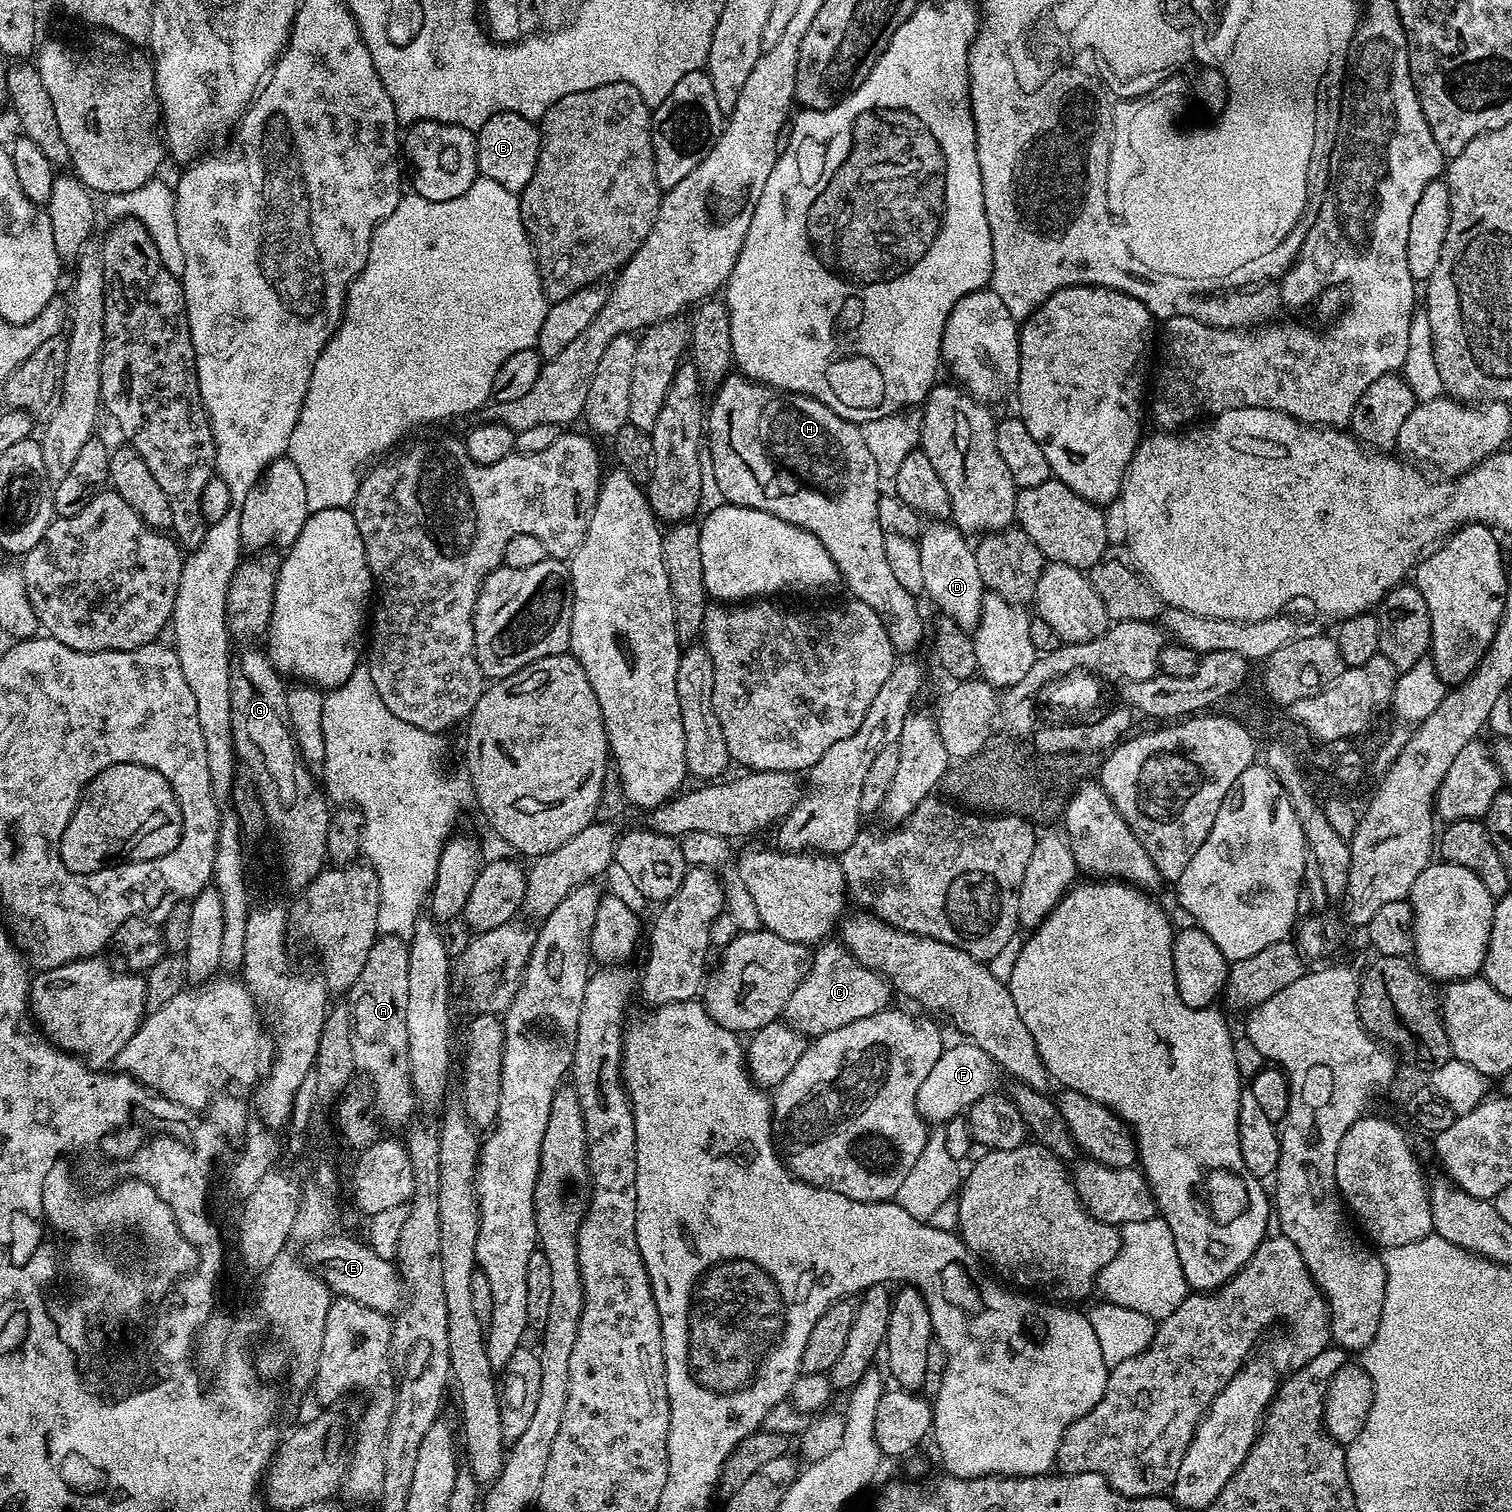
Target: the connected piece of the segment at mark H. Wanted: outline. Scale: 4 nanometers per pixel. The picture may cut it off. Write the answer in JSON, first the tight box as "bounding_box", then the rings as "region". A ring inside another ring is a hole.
{"bounding_box":[706,374,926,654],"region":[[[728,374],[724,377],[723,380],[720,381],[718,387],[715,389],[716,397],[712,400],[712,409],[708,408],[706,412],[706,452],[712,455],[712,472],[710,468],[710,476],[716,479],[716,488],[718,491],[724,495],[723,499],[727,501],[729,504],[742,504],[745,508],[755,508],[758,512],[765,512],[766,514],[774,514],[774,518],[782,518],[787,524],[797,524],[799,528],[805,528],[807,532],[816,536],[818,538],[818,542],[822,542],[822,546],[826,546],[826,550],[830,554],[830,558],[833,562],[836,563],[836,568],[840,571],[840,575],[842,577],[842,584],[845,584],[846,587],[849,588],[851,595],[855,597],[857,600],[861,600],[862,602],[866,602],[866,606],[870,606],[875,610],[882,618],[882,622],[888,625],[888,633],[890,634],[890,642],[893,646],[896,647],[897,653],[900,654],[912,654],[916,647],[920,644],[920,639],[925,639],[926,636],[926,628],[924,632],[924,620],[920,617],[920,608],[916,603],[918,603],[917,597],[914,597],[910,594],[910,590],[904,589],[898,581],[894,578],[894,573],[890,571],[890,565],[886,562],[886,546],[884,545],[884,538],[886,533],[882,530],[882,526],[878,522],[878,502],[880,501],[882,492],[880,488],[880,483],[882,483],[882,477],[880,475],[880,471],[878,470],[878,466],[874,462],[874,457],[870,455],[870,450],[866,447],[866,438],[862,438],[862,434],[860,433],[860,425],[852,423],[851,420],[847,420],[846,418],[842,418],[838,414],[834,414],[834,410],[830,410],[830,406],[826,406],[822,402],[818,402],[814,398],[810,398],[809,396],[803,396],[801,392],[782,392],[778,388],[770,388],[766,384],[758,384],[755,380],[749,380],[739,374]]]}

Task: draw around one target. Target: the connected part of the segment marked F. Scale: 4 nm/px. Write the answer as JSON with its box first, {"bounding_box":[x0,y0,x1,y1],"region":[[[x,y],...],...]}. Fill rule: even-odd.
{"bounding_box":[916,1042,997,1124],"region":[[[963,1042],[956,1046],[949,1045],[945,1047],[942,1055],[934,1064],[930,1073],[927,1074],[926,1079],[919,1087],[918,1094],[916,1095],[916,1105],[918,1106],[919,1114],[930,1124],[945,1124],[952,1117],[961,1115],[967,1111],[968,1107],[974,1103],[978,1098],[989,1095],[995,1088],[997,1067],[990,1059],[990,1056],[980,1049],[973,1042]]]}

